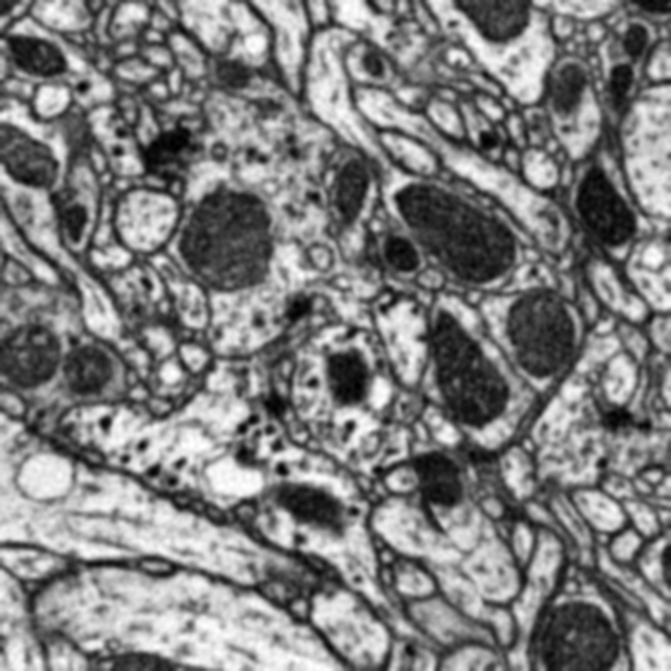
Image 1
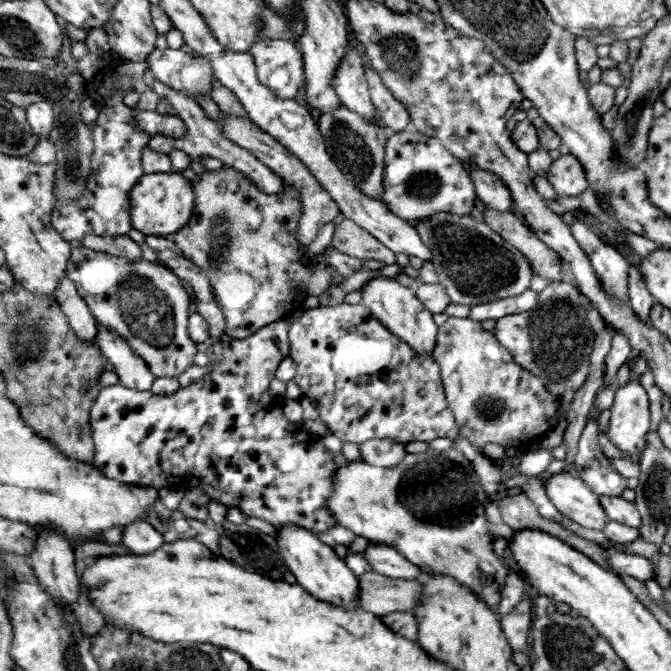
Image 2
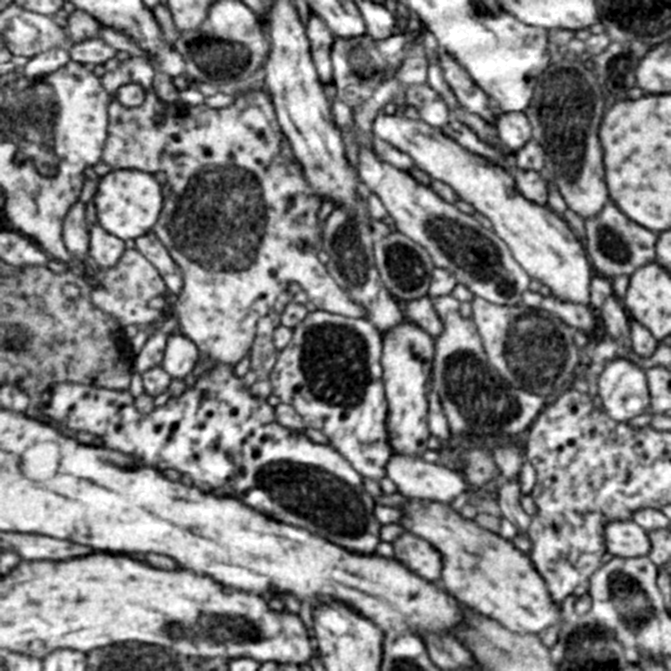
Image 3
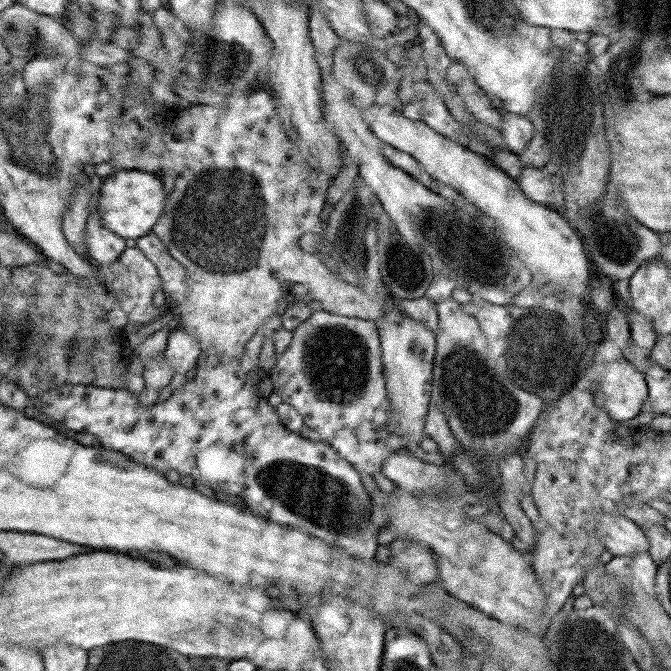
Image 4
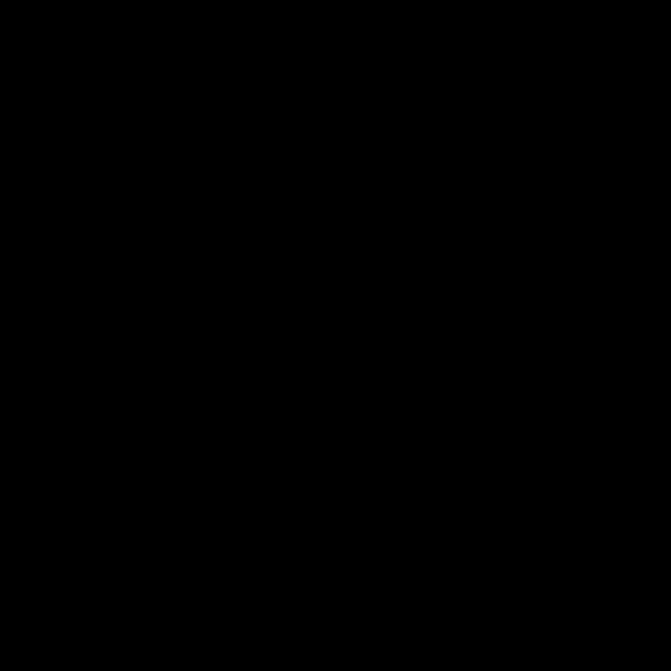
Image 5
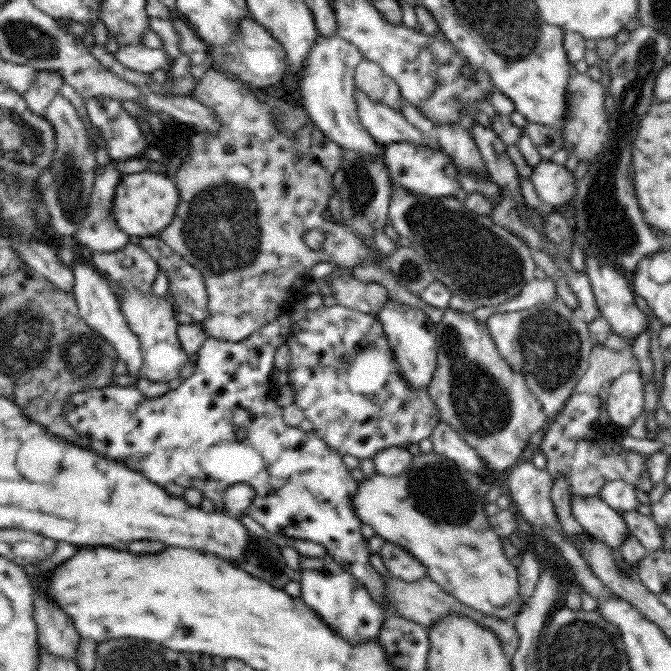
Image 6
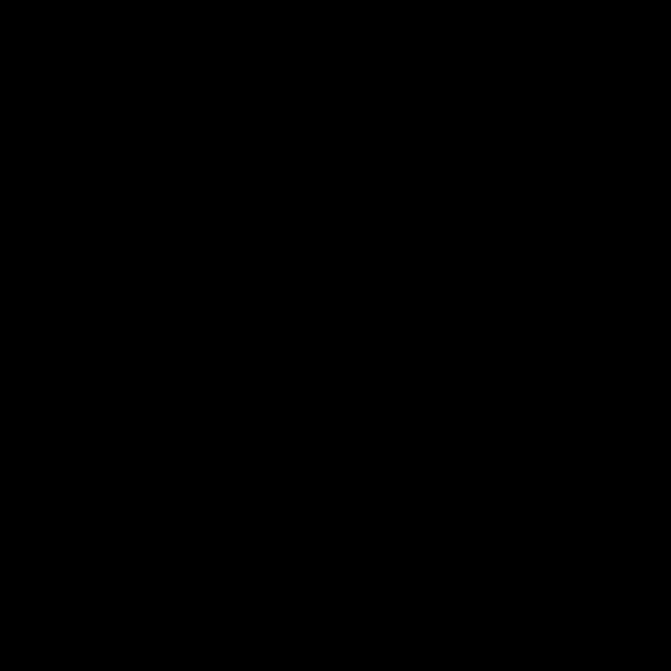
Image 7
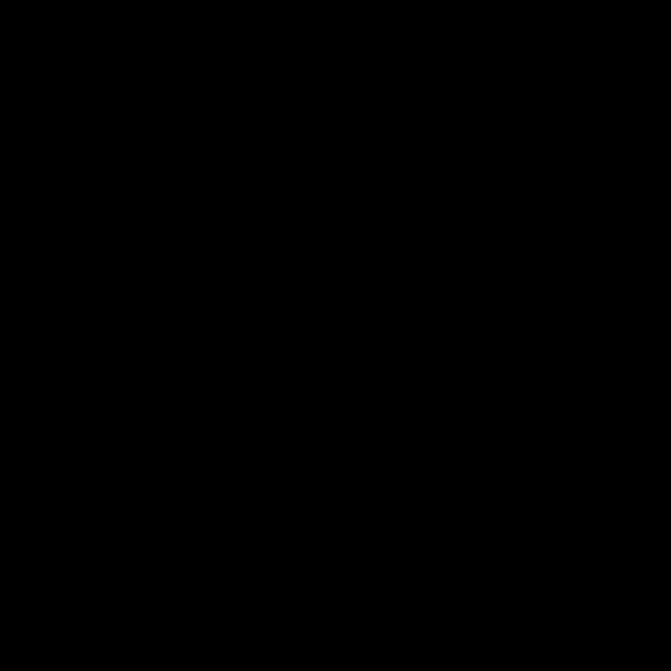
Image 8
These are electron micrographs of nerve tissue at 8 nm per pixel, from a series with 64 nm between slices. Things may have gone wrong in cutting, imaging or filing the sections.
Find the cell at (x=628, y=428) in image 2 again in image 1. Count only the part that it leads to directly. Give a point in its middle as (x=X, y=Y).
(x=619, y=379)

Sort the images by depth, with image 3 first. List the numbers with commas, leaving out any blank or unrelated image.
3, 4, 1, 6, 2

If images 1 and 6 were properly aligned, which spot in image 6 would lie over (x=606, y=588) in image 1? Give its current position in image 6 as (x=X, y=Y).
(x=613, y=603)

